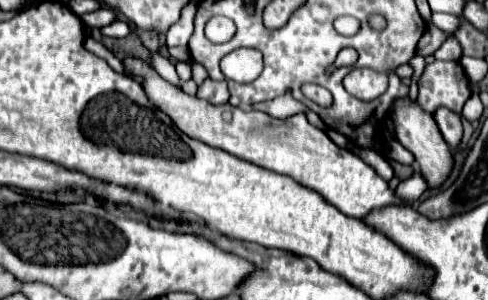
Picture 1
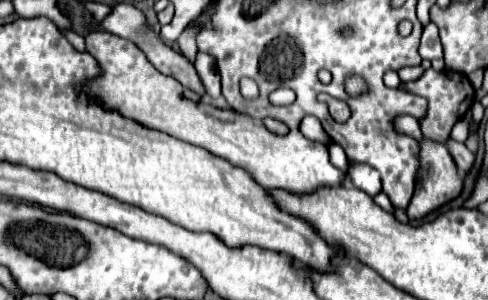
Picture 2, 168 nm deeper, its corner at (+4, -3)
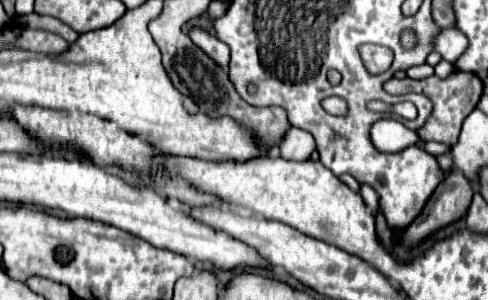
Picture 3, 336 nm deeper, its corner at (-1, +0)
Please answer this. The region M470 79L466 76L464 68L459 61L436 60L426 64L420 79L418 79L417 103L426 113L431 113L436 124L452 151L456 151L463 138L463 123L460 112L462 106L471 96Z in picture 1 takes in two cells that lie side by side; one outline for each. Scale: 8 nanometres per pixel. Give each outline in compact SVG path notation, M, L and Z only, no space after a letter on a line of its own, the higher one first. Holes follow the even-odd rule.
M436 60L426 64L420 79L418 79L417 103L419 103L422 110L426 111L426 113L431 113L432 116L434 116L434 112L439 107L445 107L449 111L460 114L462 106L471 96L470 83L470 79L466 76L459 61Z
M439 107L434 112L436 124L452 151L456 151L463 138L463 123L461 114L449 111L445 107Z

